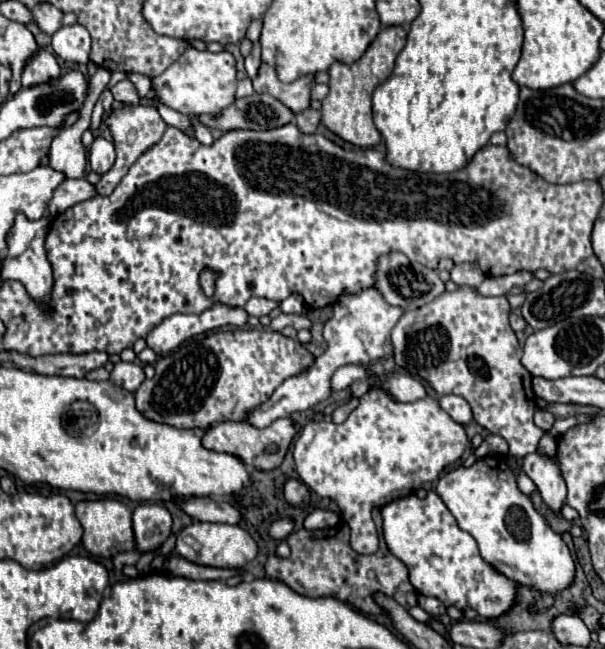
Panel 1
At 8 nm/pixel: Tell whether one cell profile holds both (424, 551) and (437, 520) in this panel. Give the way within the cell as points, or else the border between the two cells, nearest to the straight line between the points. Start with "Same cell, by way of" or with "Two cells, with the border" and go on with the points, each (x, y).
Same cell, by way of (414, 541)

